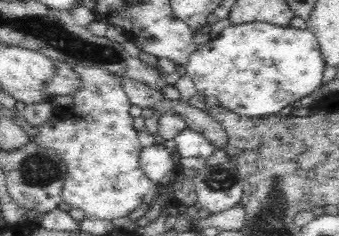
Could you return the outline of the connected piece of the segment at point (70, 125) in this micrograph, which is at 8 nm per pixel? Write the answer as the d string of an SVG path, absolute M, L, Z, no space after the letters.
M68 62L70 65L70 73L78 73L78 86L74 86L74 106L70 110L66 110L70 116L60 116L54 124L42 124L40 126L40 136L34 138L35 146L39 146L38 149L50 149L50 153L54 153L54 157L58 157L58 160L63 164L63 188L62 188L62 201L68 202L71 208L82 208L86 214L84 216L94 216L94 218L104 218L104 220L112 220L112 218L124 218L128 216L132 210L134 210L140 204L148 204L150 200L155 200L159 195L161 183L152 182L142 172L140 153L143 149L136 129L132 128L132 116L128 114L131 102L128 102L128 95L125 93L125 82L121 82L121 76L113 74L113 72L105 71L98 66L82 66L80 62Z

